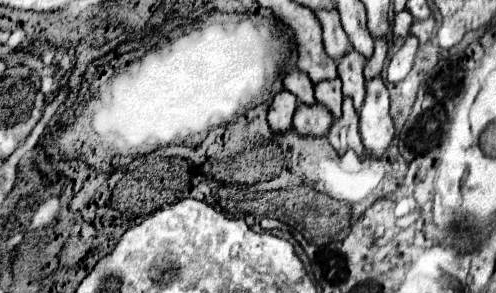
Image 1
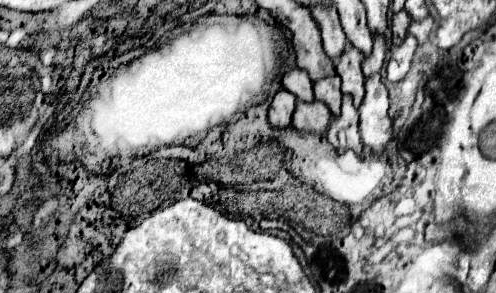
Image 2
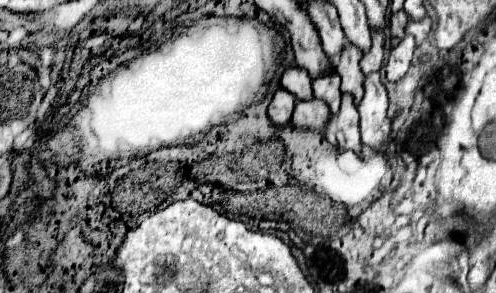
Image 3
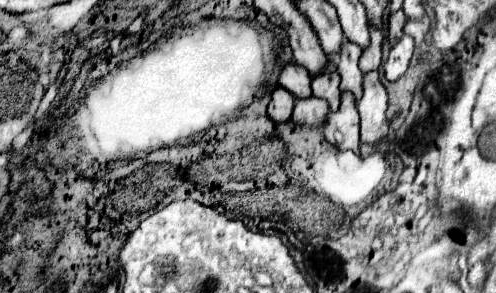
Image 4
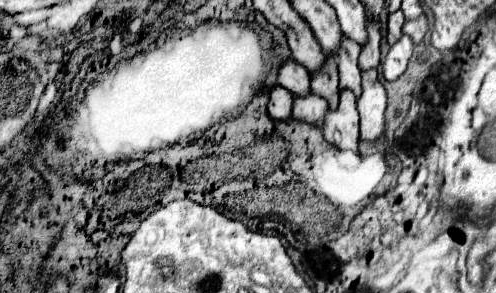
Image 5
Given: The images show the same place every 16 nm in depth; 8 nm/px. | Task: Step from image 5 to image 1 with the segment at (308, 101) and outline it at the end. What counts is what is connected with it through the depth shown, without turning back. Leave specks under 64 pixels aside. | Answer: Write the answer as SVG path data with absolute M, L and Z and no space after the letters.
M298 104L296 116L294 116L294 130L306 138L310 136L322 138L328 134L332 122L334 122L334 116L322 104L314 104L314 106Z

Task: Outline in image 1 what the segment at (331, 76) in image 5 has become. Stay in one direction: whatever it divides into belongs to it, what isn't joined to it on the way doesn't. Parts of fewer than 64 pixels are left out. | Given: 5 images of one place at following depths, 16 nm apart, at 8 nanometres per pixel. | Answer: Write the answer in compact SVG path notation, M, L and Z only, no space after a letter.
M324 80L320 84L314 86L314 92L316 92L316 100L320 104L324 104L334 118L340 118L342 116L342 100L344 100L344 94L342 94L342 84L340 80Z

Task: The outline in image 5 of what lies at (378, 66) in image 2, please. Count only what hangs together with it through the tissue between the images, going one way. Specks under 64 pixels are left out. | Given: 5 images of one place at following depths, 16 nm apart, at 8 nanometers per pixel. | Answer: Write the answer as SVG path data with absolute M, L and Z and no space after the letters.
M370 20L366 22L366 26L368 26L368 44L362 48L362 54L358 60L362 70L370 70L370 68L380 66L380 40L382 40L380 26L372 24Z

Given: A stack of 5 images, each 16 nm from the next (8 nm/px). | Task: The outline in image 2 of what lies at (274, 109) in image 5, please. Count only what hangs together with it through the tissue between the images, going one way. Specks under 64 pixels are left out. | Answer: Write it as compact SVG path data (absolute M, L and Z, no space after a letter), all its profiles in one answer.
M280 90L270 108L268 108L268 120L274 130L286 130L292 126L292 112L296 108L296 96L292 96L286 90Z

